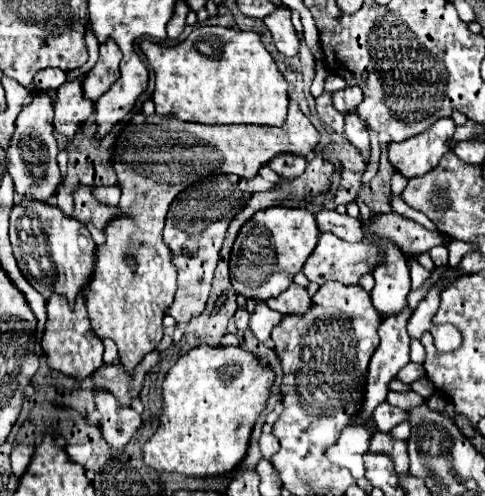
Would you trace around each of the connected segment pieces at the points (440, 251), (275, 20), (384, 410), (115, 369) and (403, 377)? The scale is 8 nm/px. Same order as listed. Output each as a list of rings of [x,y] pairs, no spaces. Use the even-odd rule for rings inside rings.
[[[435,246],[430,251],[429,254],[436,267],[443,266],[448,263],[448,249],[445,246]]]
[[[281,6],[277,8],[273,14],[269,14],[265,20],[265,26],[269,28],[273,40],[275,40],[275,46],[277,50],[283,54],[283,56],[297,56],[299,54],[299,38],[297,38],[297,32],[291,24],[291,10]]]
[[[383,402],[383,404],[379,404],[379,406],[375,408],[373,420],[375,420],[377,430],[389,432],[393,426],[397,426],[397,424],[401,424],[401,422],[407,420],[407,412],[401,410],[401,408],[395,408],[395,406],[387,404],[387,402]]]
[[[117,362],[97,370],[93,378],[93,386],[95,390],[111,392],[119,400],[119,404],[131,406],[143,388],[143,376],[145,372],[135,372],[135,376],[125,374],[123,366]]]
[[[409,362],[406,366],[404,366],[397,374],[397,378],[406,383],[411,384],[415,380],[423,377],[425,375],[425,369],[422,364],[417,364],[413,362]]]

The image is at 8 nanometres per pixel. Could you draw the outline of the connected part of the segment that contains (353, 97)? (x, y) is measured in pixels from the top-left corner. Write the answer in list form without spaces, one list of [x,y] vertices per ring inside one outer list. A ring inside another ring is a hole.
[[[347,86],[333,94],[333,104],[341,114],[355,112],[355,108],[359,106],[361,100],[363,100],[363,92],[359,86]]]

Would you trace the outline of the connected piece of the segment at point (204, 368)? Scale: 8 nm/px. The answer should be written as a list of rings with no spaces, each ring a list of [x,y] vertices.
[[[197,346],[183,354],[169,370],[163,382],[163,416],[157,432],[145,444],[143,454],[147,466],[163,472],[179,472],[187,476],[217,476],[231,472],[243,460],[255,422],[267,406],[275,374],[241,346]]]

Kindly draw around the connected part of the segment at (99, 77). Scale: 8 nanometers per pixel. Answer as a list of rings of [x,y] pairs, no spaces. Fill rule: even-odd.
[[[105,42],[99,48],[97,64],[83,80],[83,96],[95,102],[101,94],[105,94],[111,88],[111,84],[119,78],[119,62],[121,62],[121,52],[115,46],[115,42]]]

